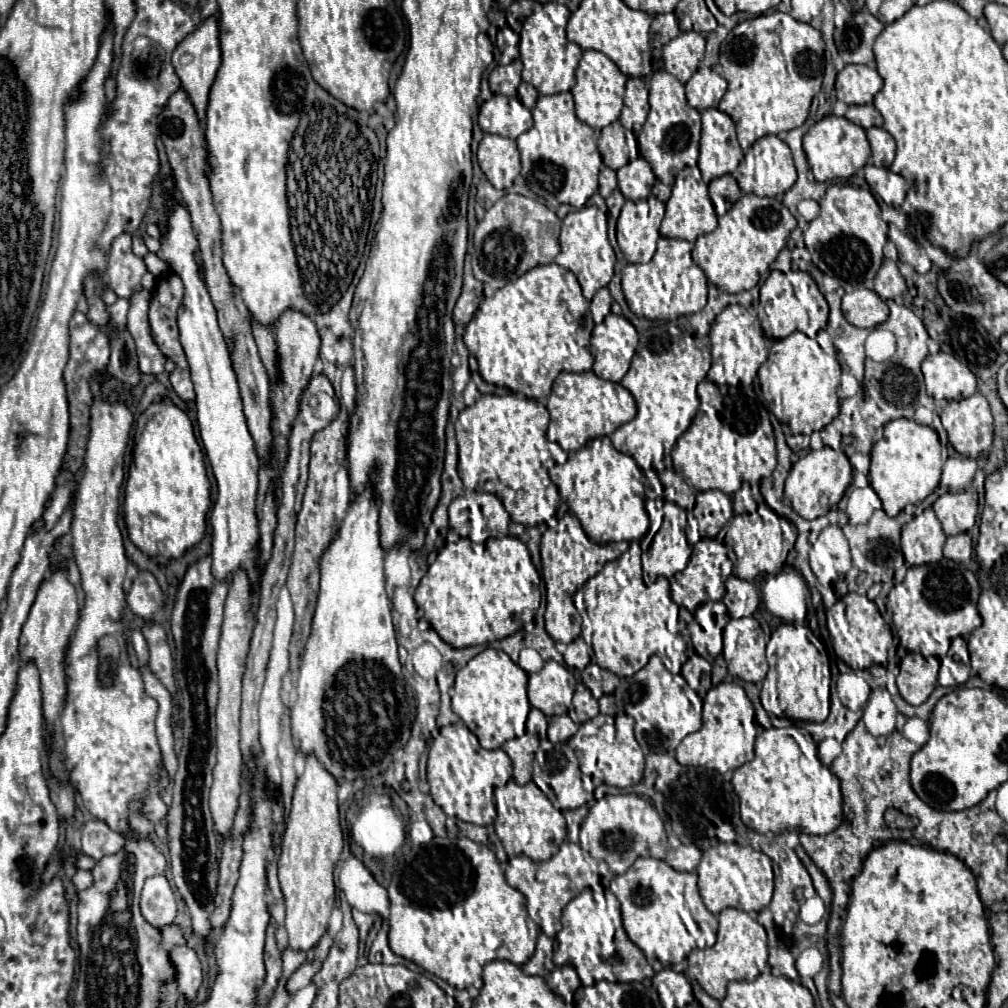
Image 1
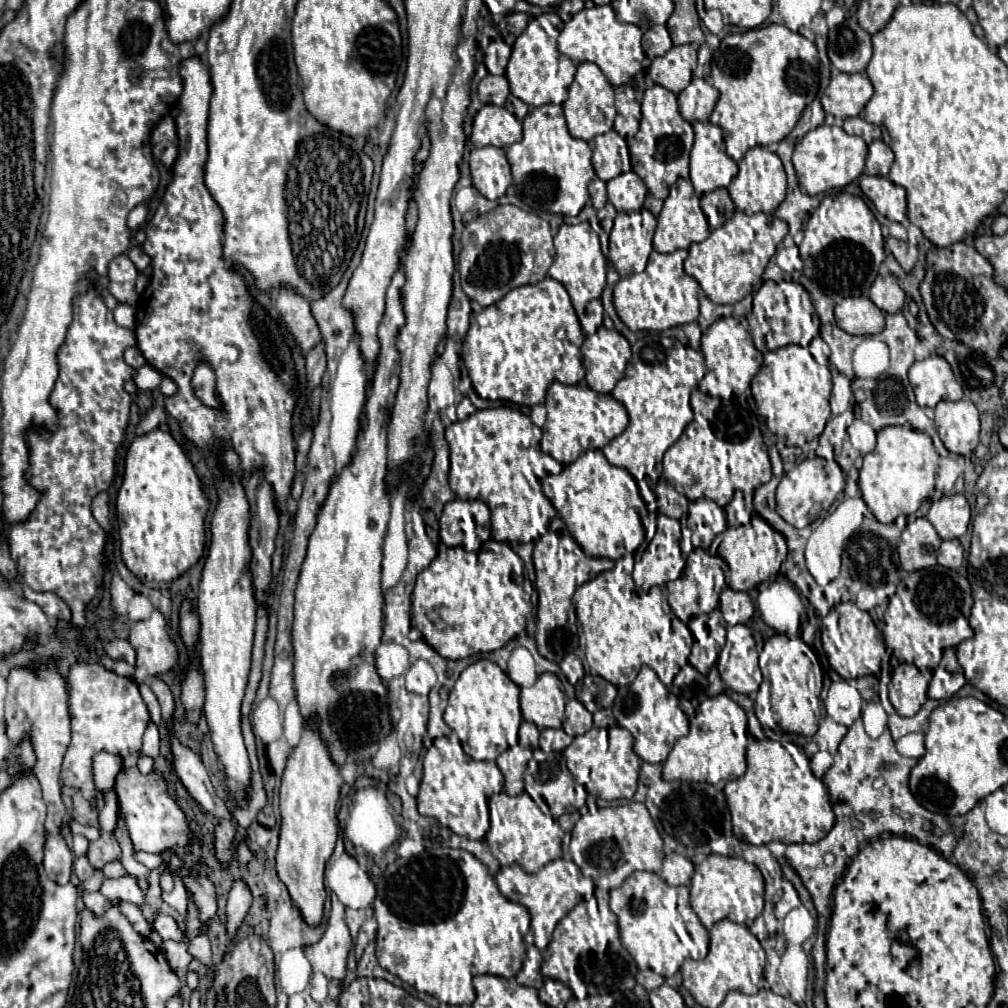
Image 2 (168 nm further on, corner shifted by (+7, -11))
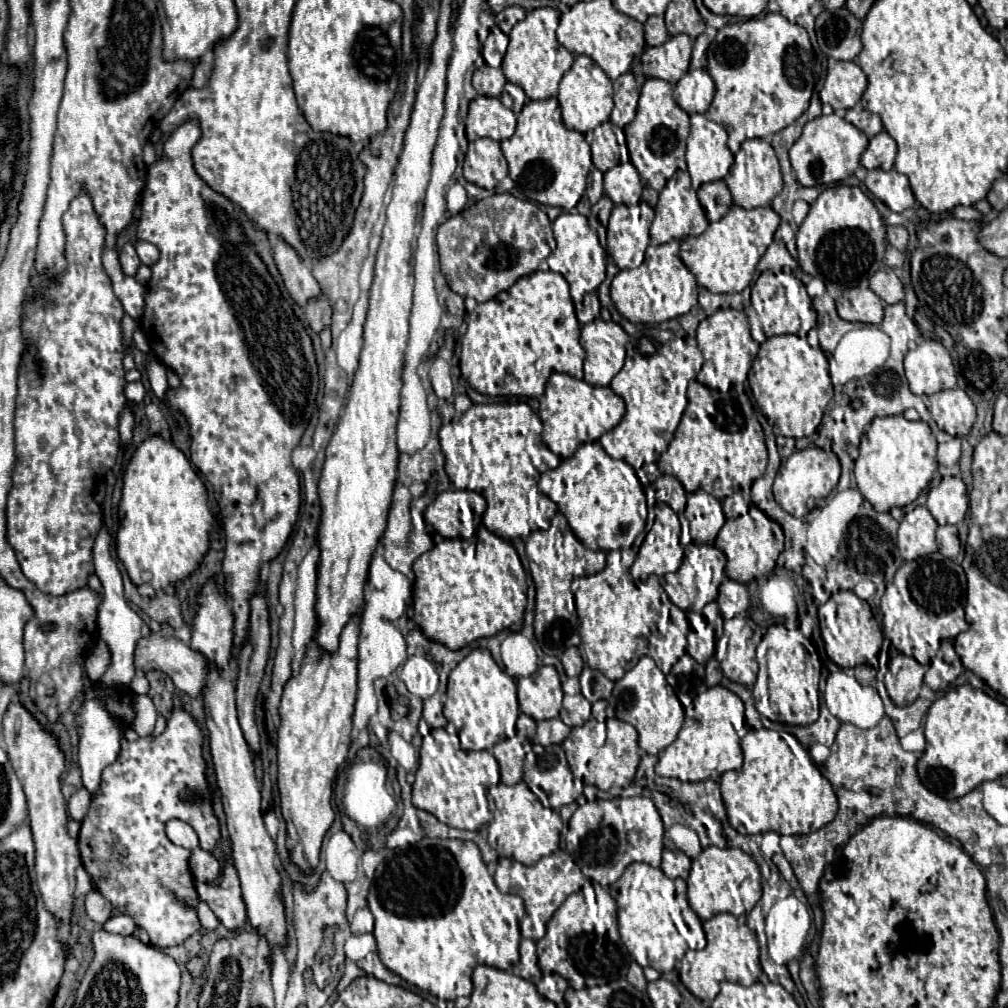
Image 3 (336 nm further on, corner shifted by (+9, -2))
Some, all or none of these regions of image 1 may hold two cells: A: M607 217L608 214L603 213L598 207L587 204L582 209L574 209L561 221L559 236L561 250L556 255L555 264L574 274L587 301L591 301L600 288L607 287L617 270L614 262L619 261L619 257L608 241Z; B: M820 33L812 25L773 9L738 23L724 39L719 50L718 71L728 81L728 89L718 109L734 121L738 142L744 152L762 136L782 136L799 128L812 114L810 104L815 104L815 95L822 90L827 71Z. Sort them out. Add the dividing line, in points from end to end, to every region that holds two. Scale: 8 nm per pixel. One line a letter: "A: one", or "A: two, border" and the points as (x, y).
A: one
B: one

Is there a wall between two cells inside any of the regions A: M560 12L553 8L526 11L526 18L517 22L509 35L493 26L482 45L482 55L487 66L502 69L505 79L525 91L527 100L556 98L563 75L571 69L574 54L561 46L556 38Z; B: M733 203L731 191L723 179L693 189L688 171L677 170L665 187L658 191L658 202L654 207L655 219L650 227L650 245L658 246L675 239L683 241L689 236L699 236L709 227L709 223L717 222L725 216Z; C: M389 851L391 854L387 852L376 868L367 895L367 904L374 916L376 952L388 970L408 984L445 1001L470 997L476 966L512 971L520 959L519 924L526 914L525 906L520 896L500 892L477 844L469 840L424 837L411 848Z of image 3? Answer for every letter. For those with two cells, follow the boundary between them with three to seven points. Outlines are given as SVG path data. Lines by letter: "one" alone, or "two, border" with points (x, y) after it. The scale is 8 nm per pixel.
A: two, border (508, 35), (508, 44), (501, 60), (502, 68)
B: two, border (696, 189), (695, 192), (700, 206), (710, 222)
C: one

